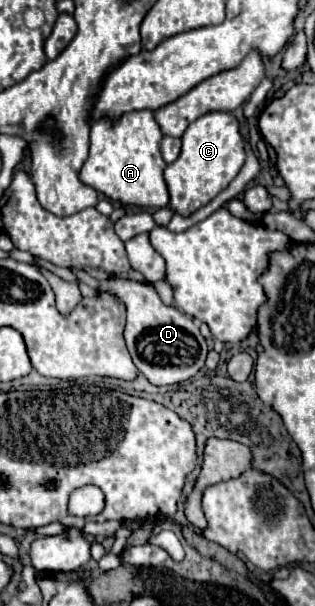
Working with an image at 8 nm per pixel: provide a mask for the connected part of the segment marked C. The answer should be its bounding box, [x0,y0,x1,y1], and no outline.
[165,111,245,215]

